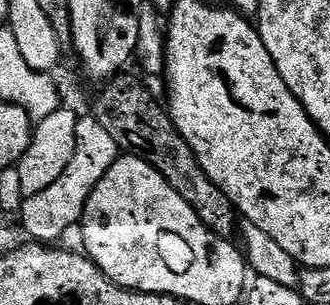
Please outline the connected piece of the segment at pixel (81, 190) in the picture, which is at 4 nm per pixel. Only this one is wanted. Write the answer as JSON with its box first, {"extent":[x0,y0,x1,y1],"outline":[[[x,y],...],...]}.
{"extent":[21,115,121,242],"outline":[[[80,115],[77,122],[77,150],[73,150],[73,159],[69,161],[69,166],[49,190],[41,190],[41,194],[33,194],[26,197],[21,209],[21,227],[28,237],[35,242],[55,242],[58,236],[63,236],[67,228],[71,228],[80,223],[83,219],[83,211],[89,202],[89,194],[105,178],[109,166],[118,160],[121,153],[117,142],[113,142],[113,137],[101,122],[95,120],[94,115]]]}

